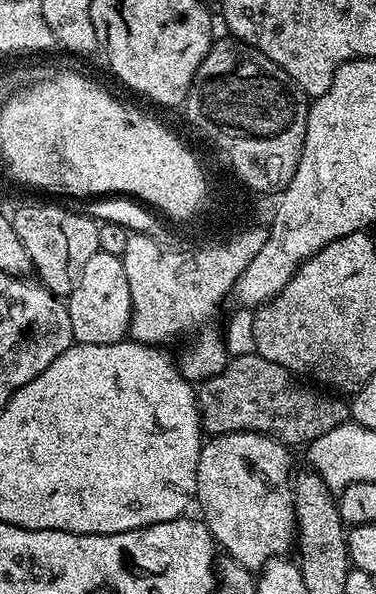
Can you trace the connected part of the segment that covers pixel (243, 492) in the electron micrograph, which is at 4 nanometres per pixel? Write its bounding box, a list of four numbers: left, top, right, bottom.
[195,428,297,572]

